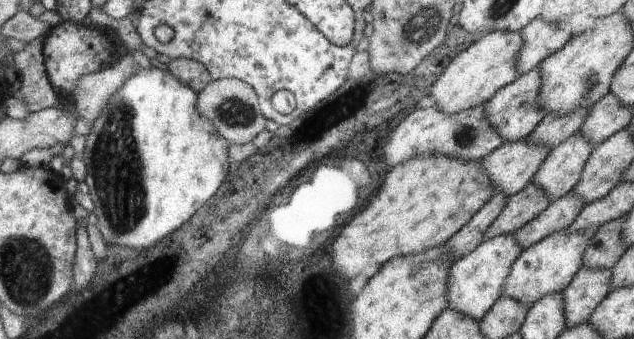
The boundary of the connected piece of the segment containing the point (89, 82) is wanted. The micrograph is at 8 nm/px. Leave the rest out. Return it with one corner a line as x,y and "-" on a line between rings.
127,53
124,57
115,60
108,68
82,75
78,79
78,86
72,91
79,118
93,124
109,96
123,85
127,77
140,69
139,63

